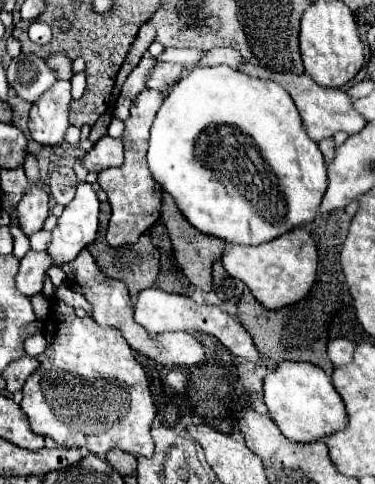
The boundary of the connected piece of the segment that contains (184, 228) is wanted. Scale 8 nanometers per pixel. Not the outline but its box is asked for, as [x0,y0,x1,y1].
[161,194,225,292]

